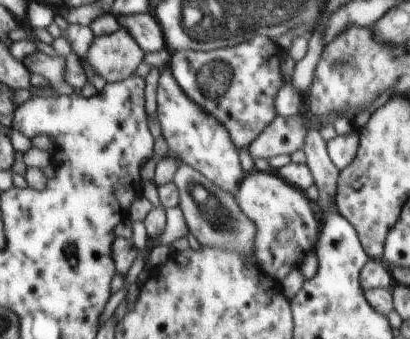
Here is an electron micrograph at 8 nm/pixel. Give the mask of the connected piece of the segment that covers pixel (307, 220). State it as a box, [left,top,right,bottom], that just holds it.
[235,170,321,282]

